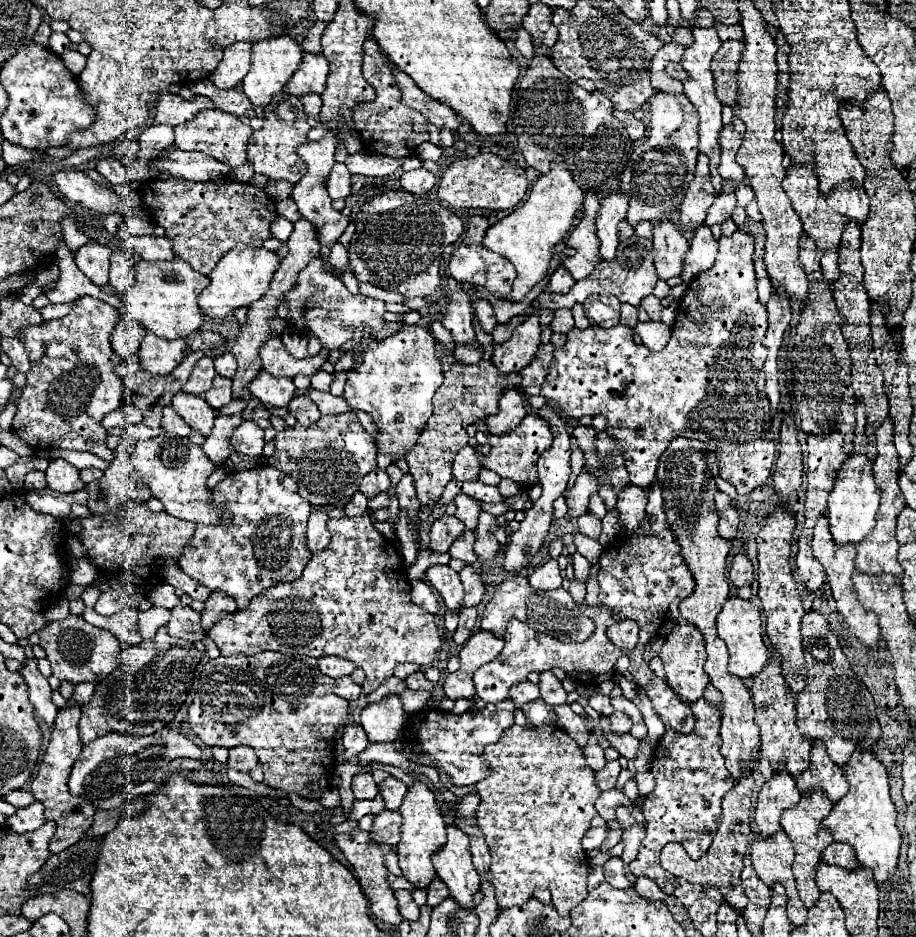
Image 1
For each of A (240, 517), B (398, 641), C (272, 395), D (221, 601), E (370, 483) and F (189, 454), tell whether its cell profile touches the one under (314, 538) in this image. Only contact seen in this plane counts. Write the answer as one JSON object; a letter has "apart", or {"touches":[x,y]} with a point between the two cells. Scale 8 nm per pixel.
{"A":{"touches":[305,534]},"B":{"touches":[330,538]},"C":"apart","D":"apart","E":"apart","F":"apart"}

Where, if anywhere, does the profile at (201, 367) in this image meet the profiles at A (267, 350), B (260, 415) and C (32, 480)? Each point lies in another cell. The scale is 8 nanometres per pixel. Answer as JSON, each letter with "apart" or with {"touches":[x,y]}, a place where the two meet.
{"A":"apart","B":"apart","C":"apart"}

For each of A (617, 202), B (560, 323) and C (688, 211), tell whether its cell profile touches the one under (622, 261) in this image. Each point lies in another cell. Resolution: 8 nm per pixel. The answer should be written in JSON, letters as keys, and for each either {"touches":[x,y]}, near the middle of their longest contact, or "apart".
{"A":{"touches":[614,254]},"B":{"touches":[562,307]},"C":"apart"}

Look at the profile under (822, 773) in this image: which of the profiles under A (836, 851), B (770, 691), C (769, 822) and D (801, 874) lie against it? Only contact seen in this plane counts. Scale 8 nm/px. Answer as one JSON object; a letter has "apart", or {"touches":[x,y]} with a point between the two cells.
{"A":"apart","B":{"touches":[809,762]},"C":{"touches":[797,787]},"D":{"touches":[822,792]}}

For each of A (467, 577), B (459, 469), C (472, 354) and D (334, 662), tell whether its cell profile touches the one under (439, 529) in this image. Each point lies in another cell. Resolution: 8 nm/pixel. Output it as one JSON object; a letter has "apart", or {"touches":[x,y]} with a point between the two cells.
{"A":"apart","B":"apart","C":"apart","D":"apart"}

